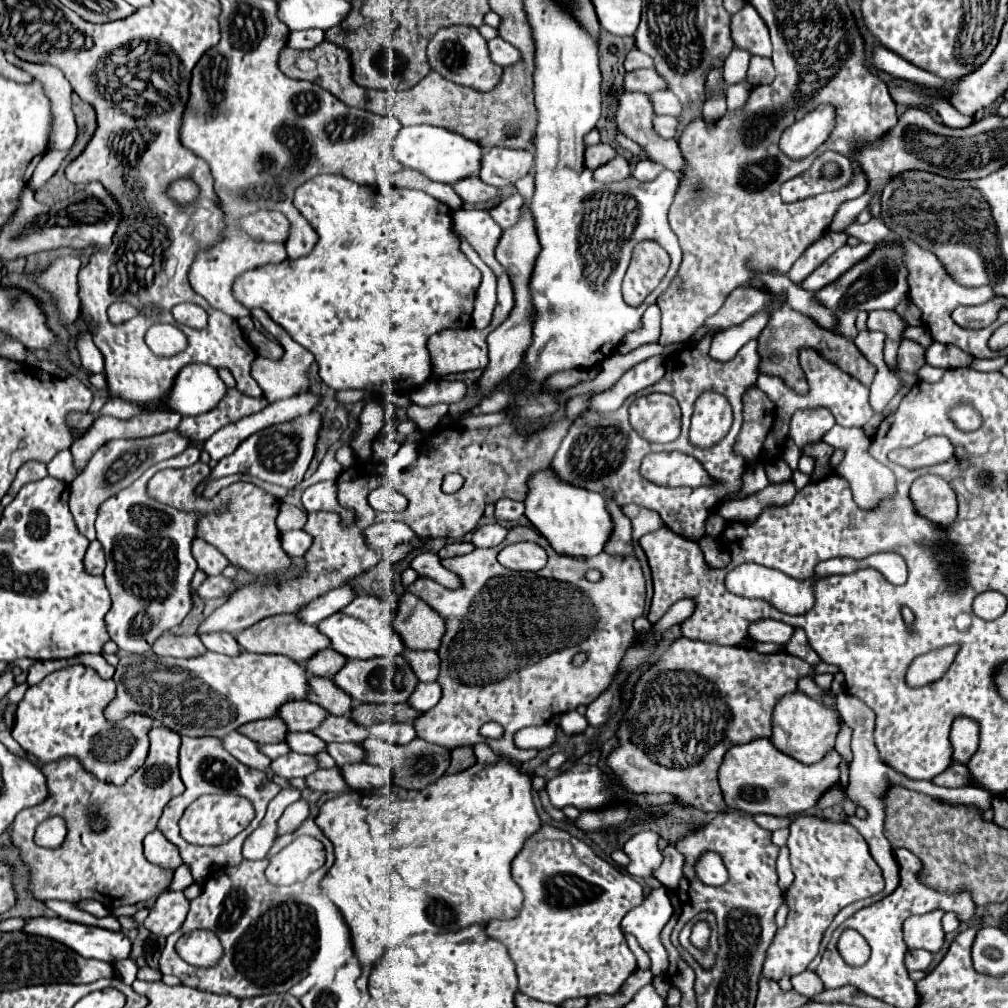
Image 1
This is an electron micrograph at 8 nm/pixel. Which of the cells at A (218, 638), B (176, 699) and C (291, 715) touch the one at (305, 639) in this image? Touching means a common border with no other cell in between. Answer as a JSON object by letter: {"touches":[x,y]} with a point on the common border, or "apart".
{"A":{"touches":[239,643]},"B":{"touches":[255,652]},"C":"apart"}

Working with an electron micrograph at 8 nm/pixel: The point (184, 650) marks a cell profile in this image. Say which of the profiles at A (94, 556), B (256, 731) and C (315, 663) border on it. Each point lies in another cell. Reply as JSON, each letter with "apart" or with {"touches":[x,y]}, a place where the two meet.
{"A":"apart","B":"apart","C":"apart"}

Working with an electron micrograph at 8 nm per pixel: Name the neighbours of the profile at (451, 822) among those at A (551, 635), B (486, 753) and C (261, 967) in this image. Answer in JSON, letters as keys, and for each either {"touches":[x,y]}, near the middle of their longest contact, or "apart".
{"A":{"touches":[510,758]},"B":{"touches":[488,763]},"C":{"touches":[331,843]}}

